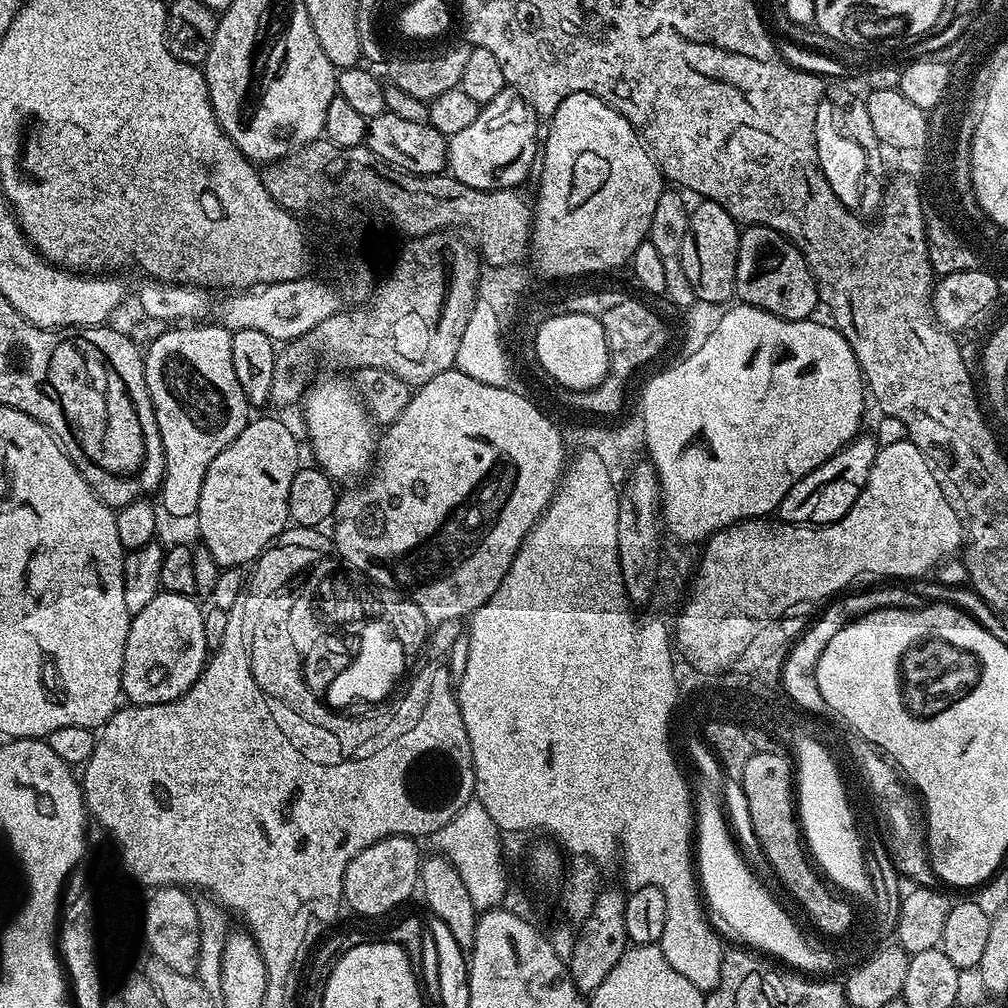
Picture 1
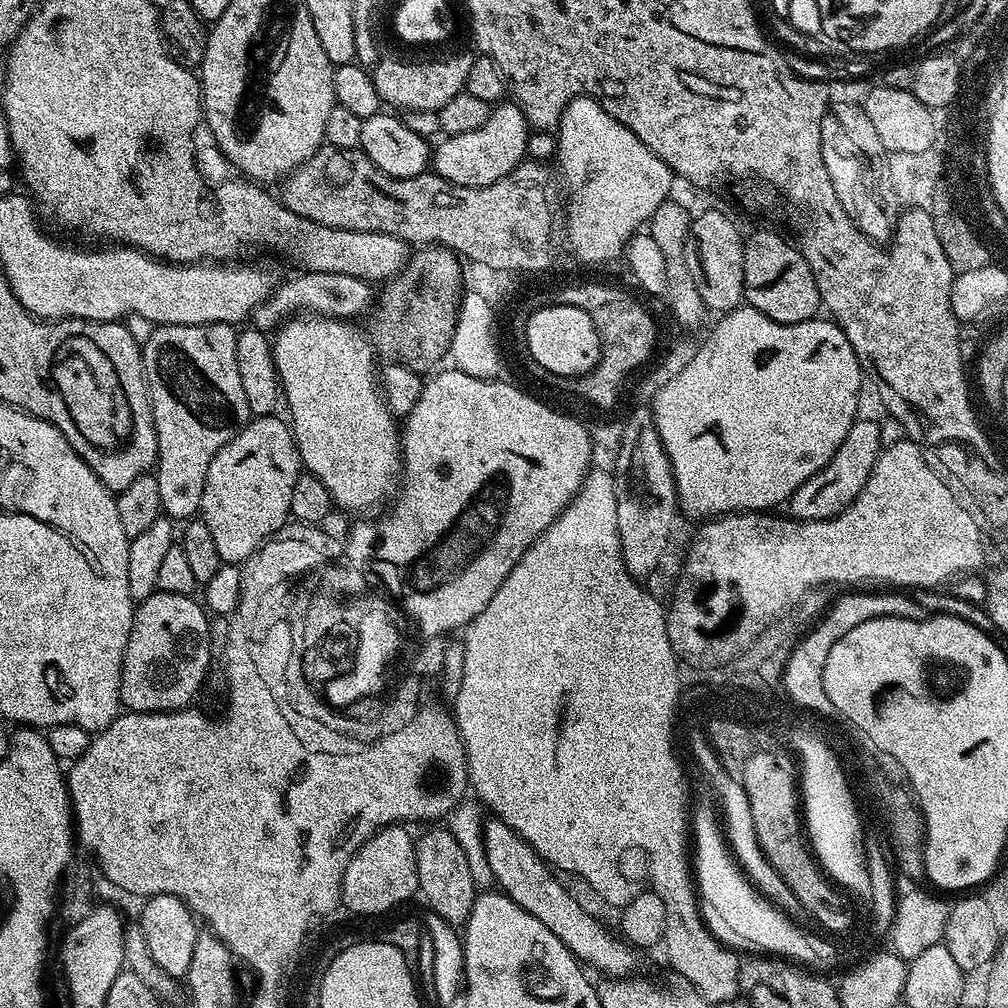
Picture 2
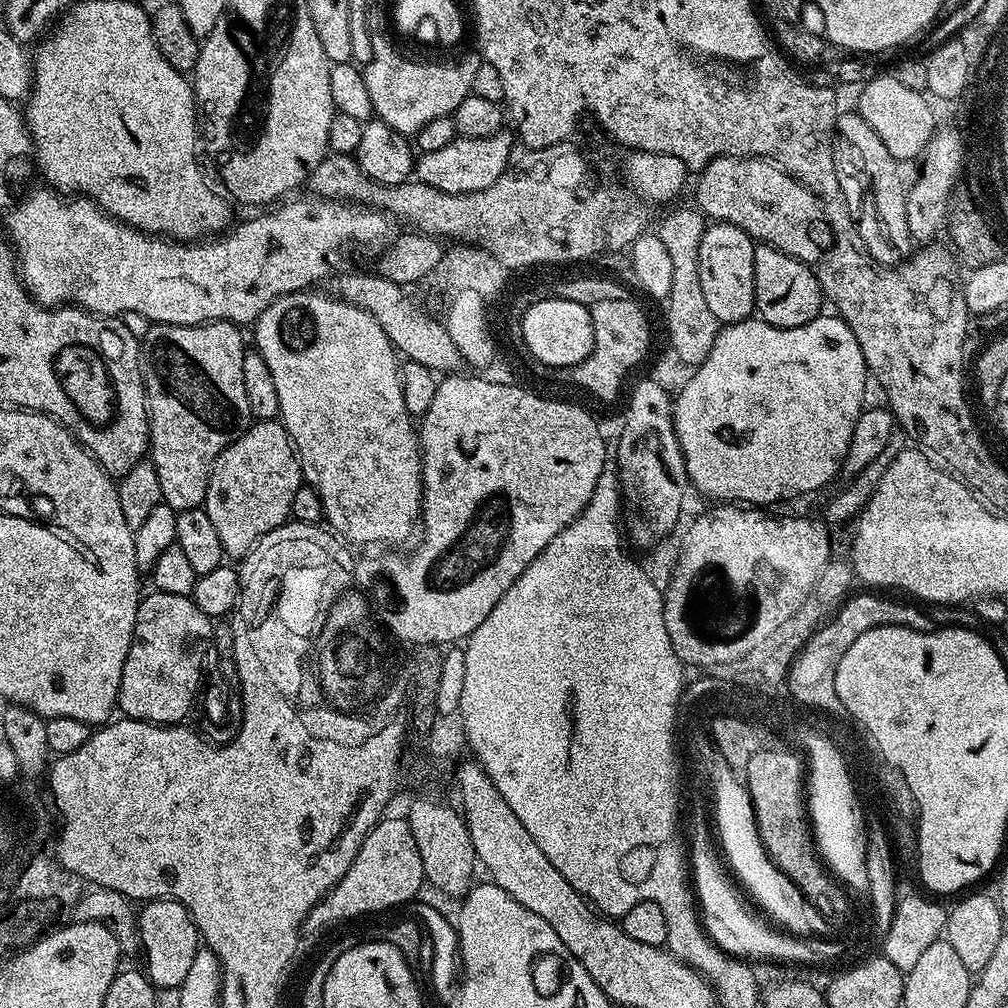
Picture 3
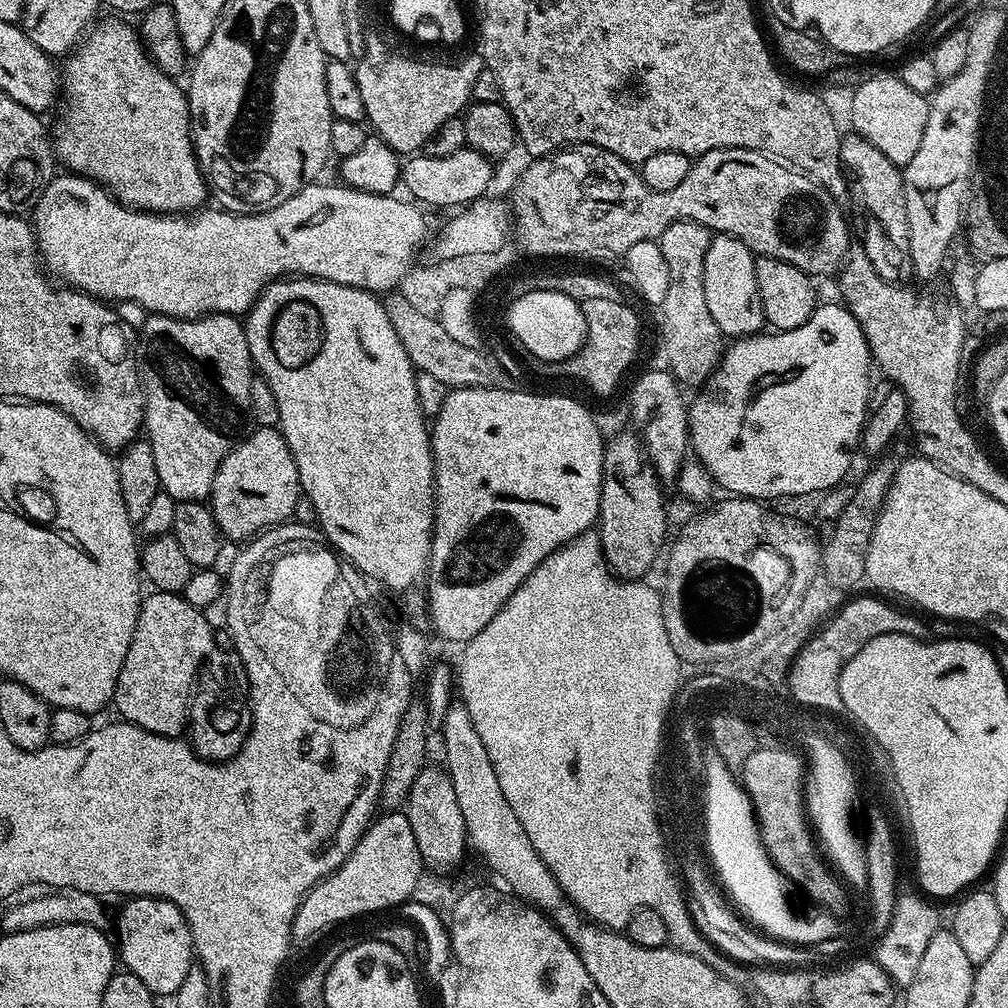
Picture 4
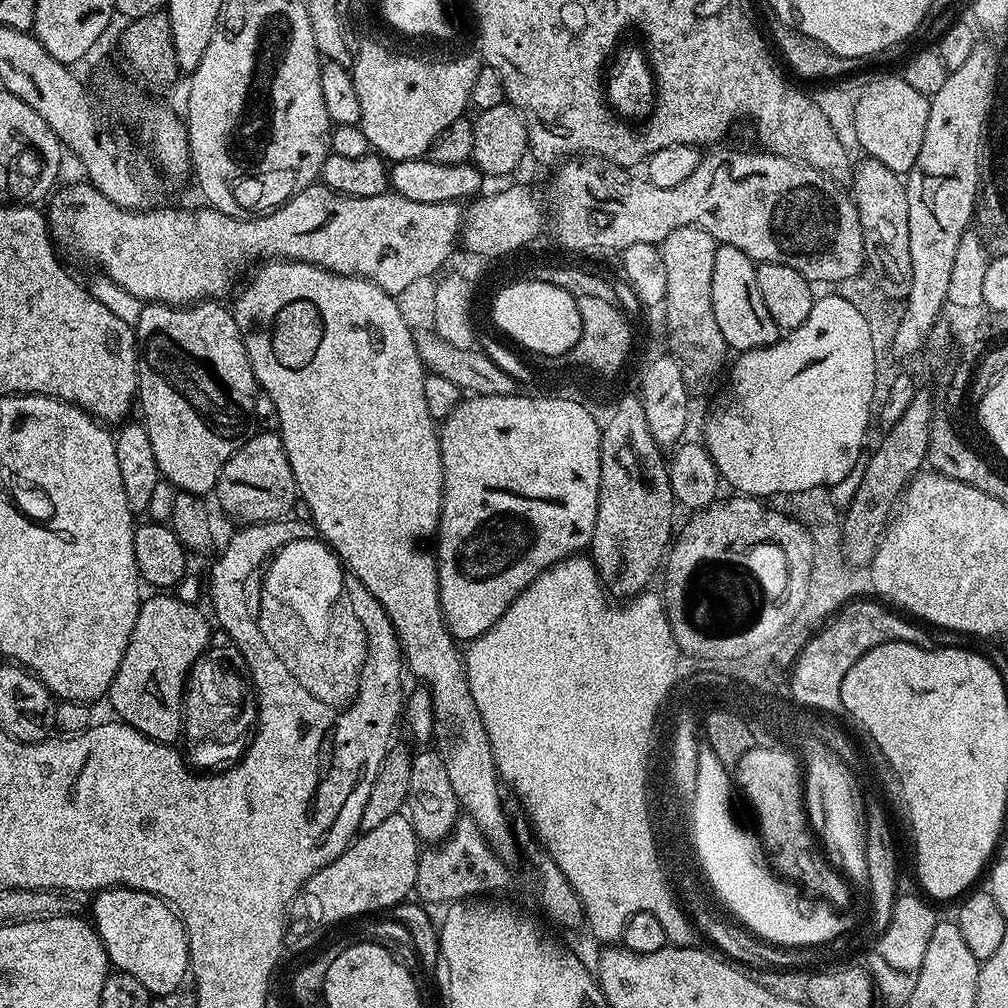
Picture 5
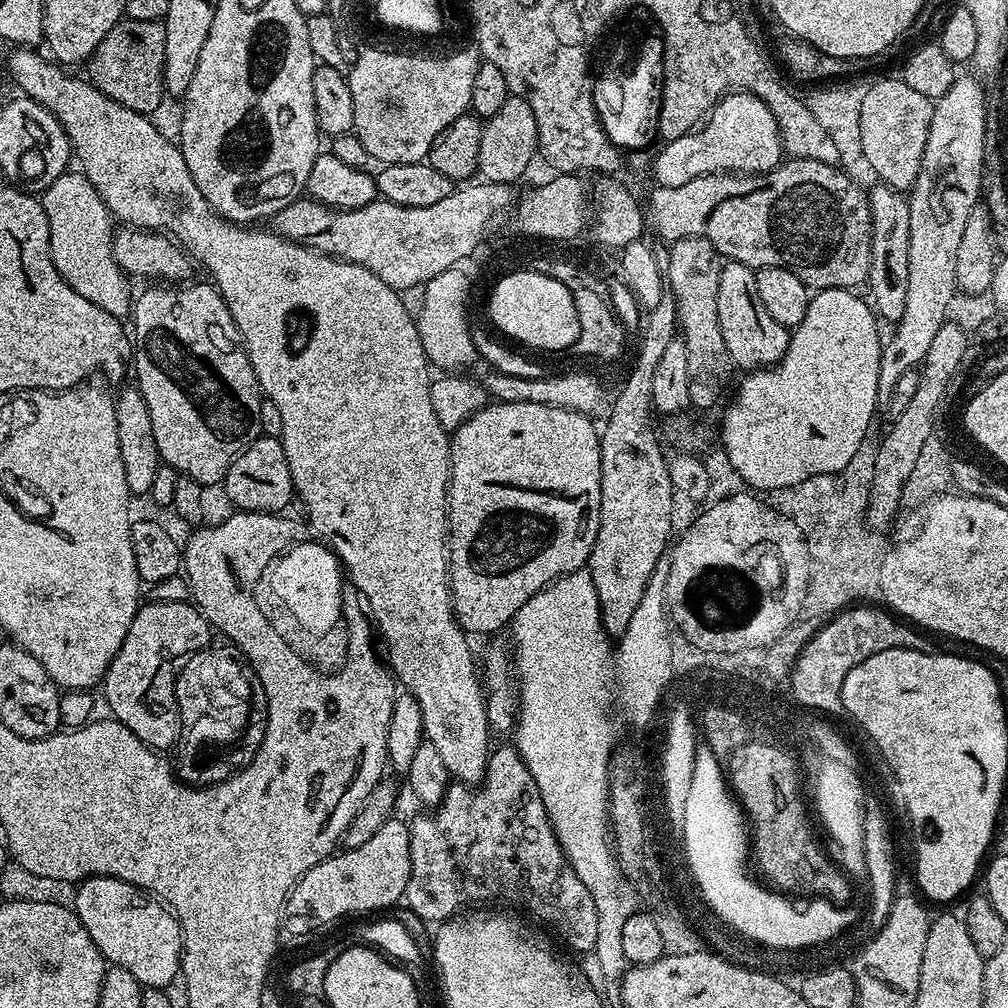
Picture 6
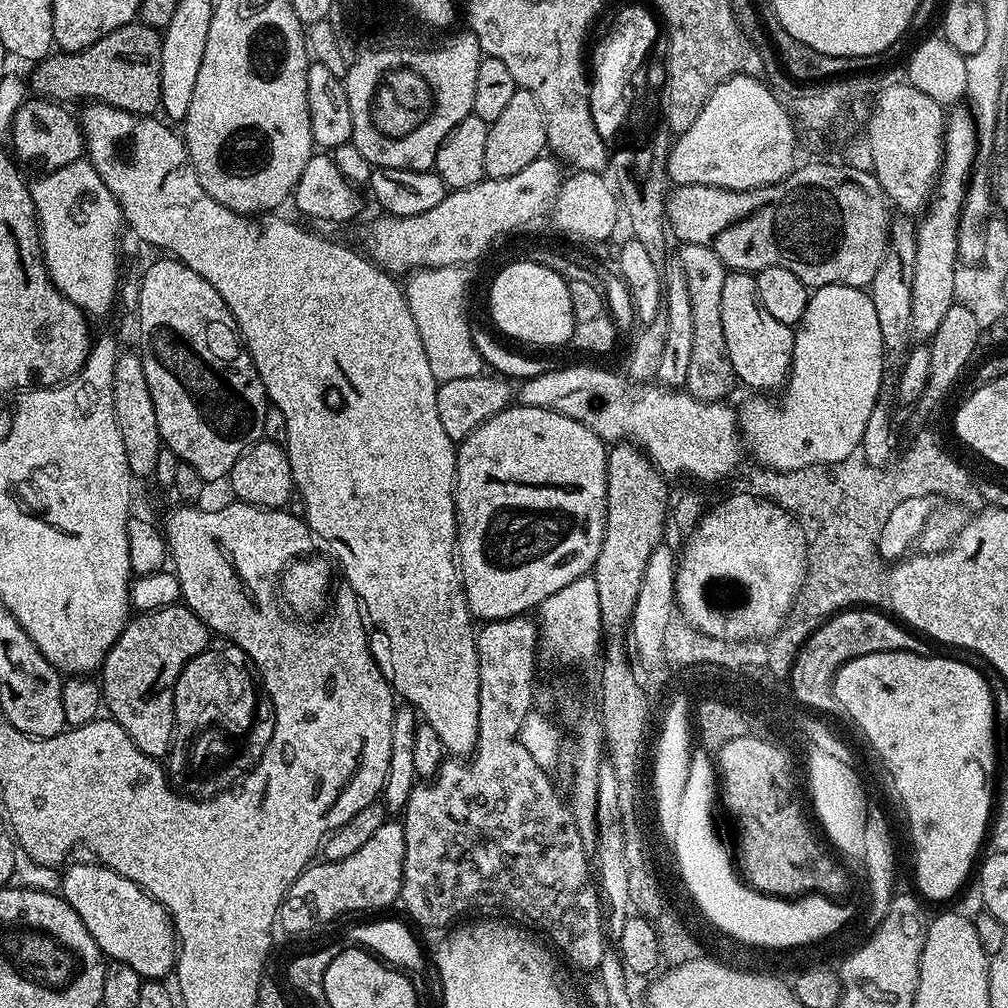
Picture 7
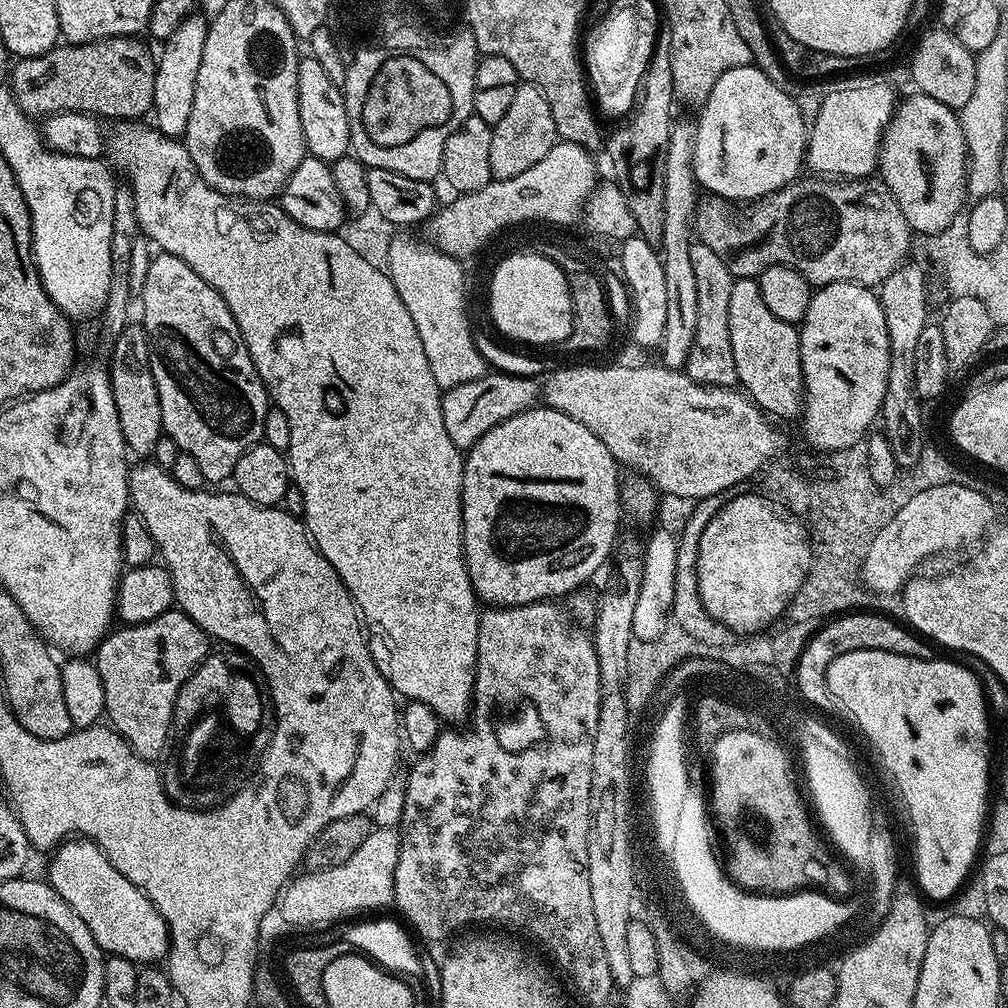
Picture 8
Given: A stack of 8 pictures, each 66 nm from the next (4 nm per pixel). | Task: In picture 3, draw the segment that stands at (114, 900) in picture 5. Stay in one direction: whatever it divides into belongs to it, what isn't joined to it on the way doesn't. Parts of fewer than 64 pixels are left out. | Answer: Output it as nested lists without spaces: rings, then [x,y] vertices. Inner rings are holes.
[[[149,900],[139,909],[140,944],[144,947],[144,960],[148,963],[146,975],[157,989],[179,989],[180,984],[190,971],[194,962],[194,954],[201,947],[202,937],[196,931],[192,915],[177,900]]]

